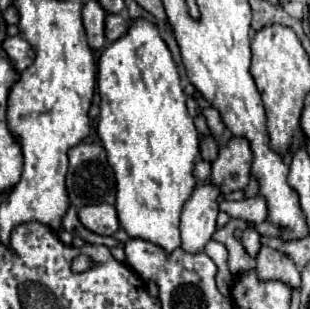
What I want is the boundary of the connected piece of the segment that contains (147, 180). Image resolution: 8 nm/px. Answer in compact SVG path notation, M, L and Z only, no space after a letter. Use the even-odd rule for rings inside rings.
M146 19L132 21L128 33L102 51L98 59L98 93L102 99L98 135L116 175L116 211L120 227L130 237L146 239L166 253L172 253L180 247L180 211L188 195L196 189L194 165L200 155L200 135L186 111L186 95L180 87L178 67L152 23Z

